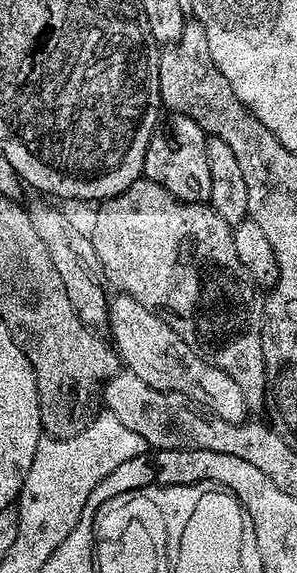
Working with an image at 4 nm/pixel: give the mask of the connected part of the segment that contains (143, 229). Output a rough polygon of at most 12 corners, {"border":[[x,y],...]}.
{"border":[[144,176],[104,199],[106,279],[266,409],[233,227]]}

